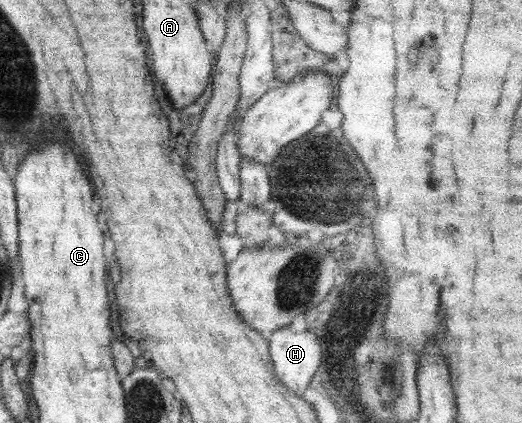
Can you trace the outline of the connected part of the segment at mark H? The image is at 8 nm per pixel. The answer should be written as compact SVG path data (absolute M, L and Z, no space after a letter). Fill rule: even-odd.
M287 325L271 332L267 344L269 359L276 378L288 392L301 398L305 387L310 384L313 374L321 364L321 346L317 346L317 335L307 329L296 332Z

